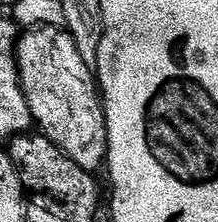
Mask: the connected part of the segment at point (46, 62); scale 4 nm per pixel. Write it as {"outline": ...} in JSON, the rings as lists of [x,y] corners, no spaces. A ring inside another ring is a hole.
{"outline":[[[37,26],[26,30],[17,41],[17,68],[27,97],[27,103],[33,114],[33,122],[40,134],[48,137],[75,165],[84,171],[100,172],[109,158],[109,138],[105,124],[105,108],[99,94],[99,84],[94,72],[79,57],[79,49],[75,49],[75,41],[69,32],[59,27]]]}

